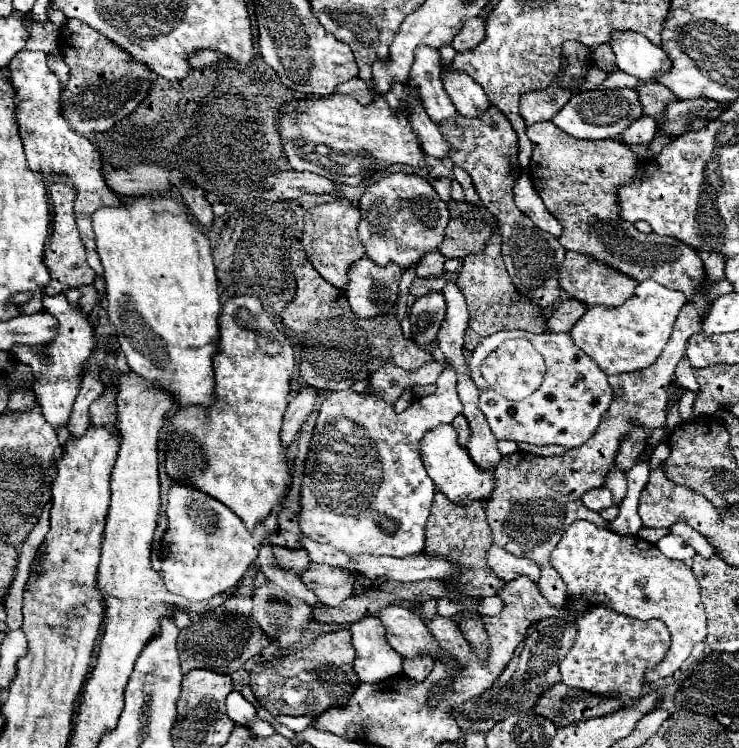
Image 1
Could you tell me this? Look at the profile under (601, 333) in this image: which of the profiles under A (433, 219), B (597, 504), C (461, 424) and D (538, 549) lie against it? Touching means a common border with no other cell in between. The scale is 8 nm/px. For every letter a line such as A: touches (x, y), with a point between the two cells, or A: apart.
A: apart
B: apart
C: apart
D: touches (660, 352)

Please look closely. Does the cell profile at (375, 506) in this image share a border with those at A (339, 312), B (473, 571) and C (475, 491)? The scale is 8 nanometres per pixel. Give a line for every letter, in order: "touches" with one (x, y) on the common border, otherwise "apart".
A: touches (341, 390)
B: touches (426, 521)
C: touches (422, 458)

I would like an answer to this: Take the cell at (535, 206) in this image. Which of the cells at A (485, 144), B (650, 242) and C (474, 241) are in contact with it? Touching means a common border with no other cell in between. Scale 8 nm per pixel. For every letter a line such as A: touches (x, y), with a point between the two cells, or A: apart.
A: touches (524, 213)
B: touches (544, 203)
C: apart

